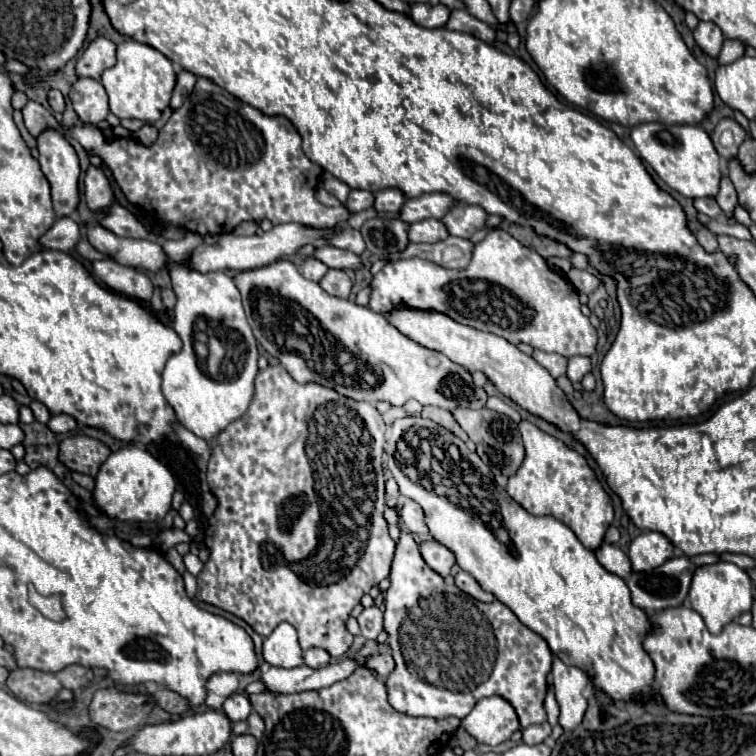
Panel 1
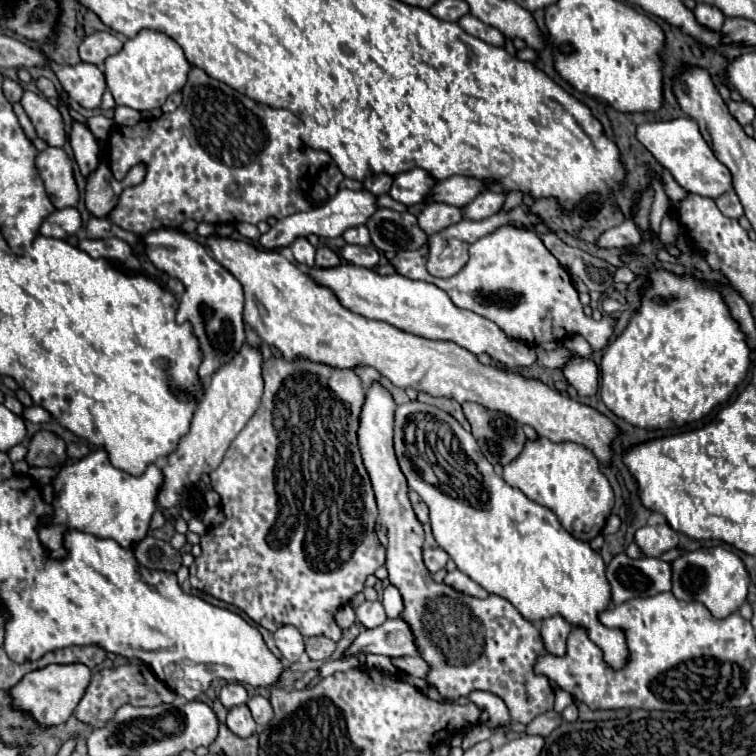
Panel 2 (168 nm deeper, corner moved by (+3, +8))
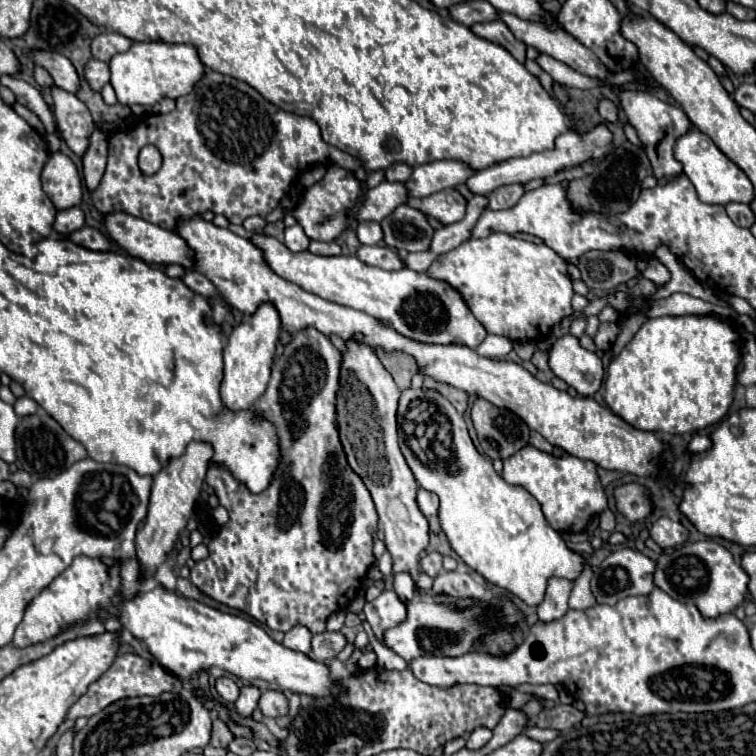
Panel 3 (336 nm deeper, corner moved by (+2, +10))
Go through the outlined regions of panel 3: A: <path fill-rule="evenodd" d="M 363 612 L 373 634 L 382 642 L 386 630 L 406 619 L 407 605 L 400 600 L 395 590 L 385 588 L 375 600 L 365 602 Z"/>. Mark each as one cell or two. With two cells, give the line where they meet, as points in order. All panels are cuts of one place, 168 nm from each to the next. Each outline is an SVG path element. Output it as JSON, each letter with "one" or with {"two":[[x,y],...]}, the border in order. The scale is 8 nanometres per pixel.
{"A":"one"}

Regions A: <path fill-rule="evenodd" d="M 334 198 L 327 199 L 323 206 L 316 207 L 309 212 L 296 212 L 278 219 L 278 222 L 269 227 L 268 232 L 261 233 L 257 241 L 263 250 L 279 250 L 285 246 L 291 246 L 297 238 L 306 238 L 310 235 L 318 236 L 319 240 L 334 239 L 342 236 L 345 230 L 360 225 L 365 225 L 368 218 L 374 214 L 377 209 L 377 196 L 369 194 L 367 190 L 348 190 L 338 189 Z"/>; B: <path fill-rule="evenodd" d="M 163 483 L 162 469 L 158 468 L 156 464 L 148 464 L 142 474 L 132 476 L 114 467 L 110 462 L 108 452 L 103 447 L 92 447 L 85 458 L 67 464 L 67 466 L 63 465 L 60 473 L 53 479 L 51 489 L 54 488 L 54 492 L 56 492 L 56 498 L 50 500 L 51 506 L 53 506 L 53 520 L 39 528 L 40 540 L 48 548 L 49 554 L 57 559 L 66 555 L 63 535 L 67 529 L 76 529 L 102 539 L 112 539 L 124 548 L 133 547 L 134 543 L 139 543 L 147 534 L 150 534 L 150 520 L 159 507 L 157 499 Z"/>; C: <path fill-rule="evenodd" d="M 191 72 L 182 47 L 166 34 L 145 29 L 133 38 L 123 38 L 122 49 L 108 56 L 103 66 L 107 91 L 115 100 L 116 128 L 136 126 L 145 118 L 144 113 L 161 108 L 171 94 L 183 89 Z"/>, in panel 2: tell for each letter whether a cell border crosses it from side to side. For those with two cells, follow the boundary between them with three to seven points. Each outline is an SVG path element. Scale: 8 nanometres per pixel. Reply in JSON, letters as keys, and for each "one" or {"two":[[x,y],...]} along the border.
{"A":"one","B":"one","C":{"two":[[115,105],[126,105],[138,109],[143,114]]}}

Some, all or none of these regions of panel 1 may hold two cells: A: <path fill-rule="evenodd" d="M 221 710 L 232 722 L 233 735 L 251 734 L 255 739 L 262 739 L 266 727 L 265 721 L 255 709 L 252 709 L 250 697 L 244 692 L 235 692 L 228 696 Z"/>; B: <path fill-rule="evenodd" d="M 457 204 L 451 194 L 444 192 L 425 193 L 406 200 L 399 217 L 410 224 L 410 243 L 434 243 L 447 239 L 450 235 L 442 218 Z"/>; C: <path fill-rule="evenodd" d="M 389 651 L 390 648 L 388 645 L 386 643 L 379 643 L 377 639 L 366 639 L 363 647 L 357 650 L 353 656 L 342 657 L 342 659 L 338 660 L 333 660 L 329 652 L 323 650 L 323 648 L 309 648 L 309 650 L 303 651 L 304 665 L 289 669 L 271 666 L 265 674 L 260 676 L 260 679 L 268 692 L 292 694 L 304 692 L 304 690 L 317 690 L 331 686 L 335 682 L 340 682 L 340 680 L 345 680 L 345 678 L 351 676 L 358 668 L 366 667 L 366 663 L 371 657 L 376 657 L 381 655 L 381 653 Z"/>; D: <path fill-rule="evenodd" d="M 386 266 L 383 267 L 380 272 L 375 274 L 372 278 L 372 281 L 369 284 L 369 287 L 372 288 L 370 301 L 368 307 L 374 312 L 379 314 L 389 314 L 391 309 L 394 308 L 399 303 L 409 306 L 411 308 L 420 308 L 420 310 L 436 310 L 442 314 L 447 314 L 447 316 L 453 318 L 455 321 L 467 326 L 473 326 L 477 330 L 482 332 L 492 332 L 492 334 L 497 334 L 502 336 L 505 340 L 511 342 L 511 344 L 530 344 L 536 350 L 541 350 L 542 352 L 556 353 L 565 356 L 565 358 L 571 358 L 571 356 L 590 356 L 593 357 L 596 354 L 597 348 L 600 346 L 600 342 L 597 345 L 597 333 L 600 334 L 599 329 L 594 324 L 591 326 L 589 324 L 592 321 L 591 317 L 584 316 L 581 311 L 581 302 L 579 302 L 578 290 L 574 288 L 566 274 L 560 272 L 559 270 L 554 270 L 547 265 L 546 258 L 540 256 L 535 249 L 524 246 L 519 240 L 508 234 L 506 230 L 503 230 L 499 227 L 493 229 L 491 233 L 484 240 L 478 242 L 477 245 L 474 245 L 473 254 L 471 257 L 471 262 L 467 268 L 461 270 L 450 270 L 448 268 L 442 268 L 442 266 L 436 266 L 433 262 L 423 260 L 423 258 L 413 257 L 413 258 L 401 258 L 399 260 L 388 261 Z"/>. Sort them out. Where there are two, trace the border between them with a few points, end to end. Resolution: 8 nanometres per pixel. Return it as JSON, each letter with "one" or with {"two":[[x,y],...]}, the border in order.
{"A":{"two":[[252,709],[245,719],[232,723]]},"B":{"two":[[441,219],[426,217],[410,224]]},"C":{"two":[[333,661],[317,668],[304,665]]},"D":"one"}

